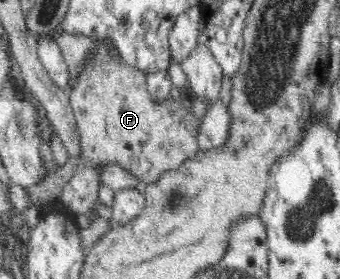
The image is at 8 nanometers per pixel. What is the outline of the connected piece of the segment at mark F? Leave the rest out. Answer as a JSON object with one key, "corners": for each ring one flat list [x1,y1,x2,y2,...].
{"corners":[[109,37,100,38,99,49,94,47,88,54,82,72,74,76,75,81,70,87,69,99,78,125,81,153,77,157,75,173,63,187,60,197,60,202,76,216,86,214,92,222,98,217,94,210,98,202,98,185,101,184,99,173,96,172,98,166,115,164,139,178,143,185,154,183,162,172,178,169,184,160,192,158,199,151,198,128,201,122,191,110,183,109,177,100,168,98,161,103,154,101,146,89,145,72,126,64,122,58,116,58,117,51,108,53,107,46,102,44,103,40,109,47,114,43]]}

